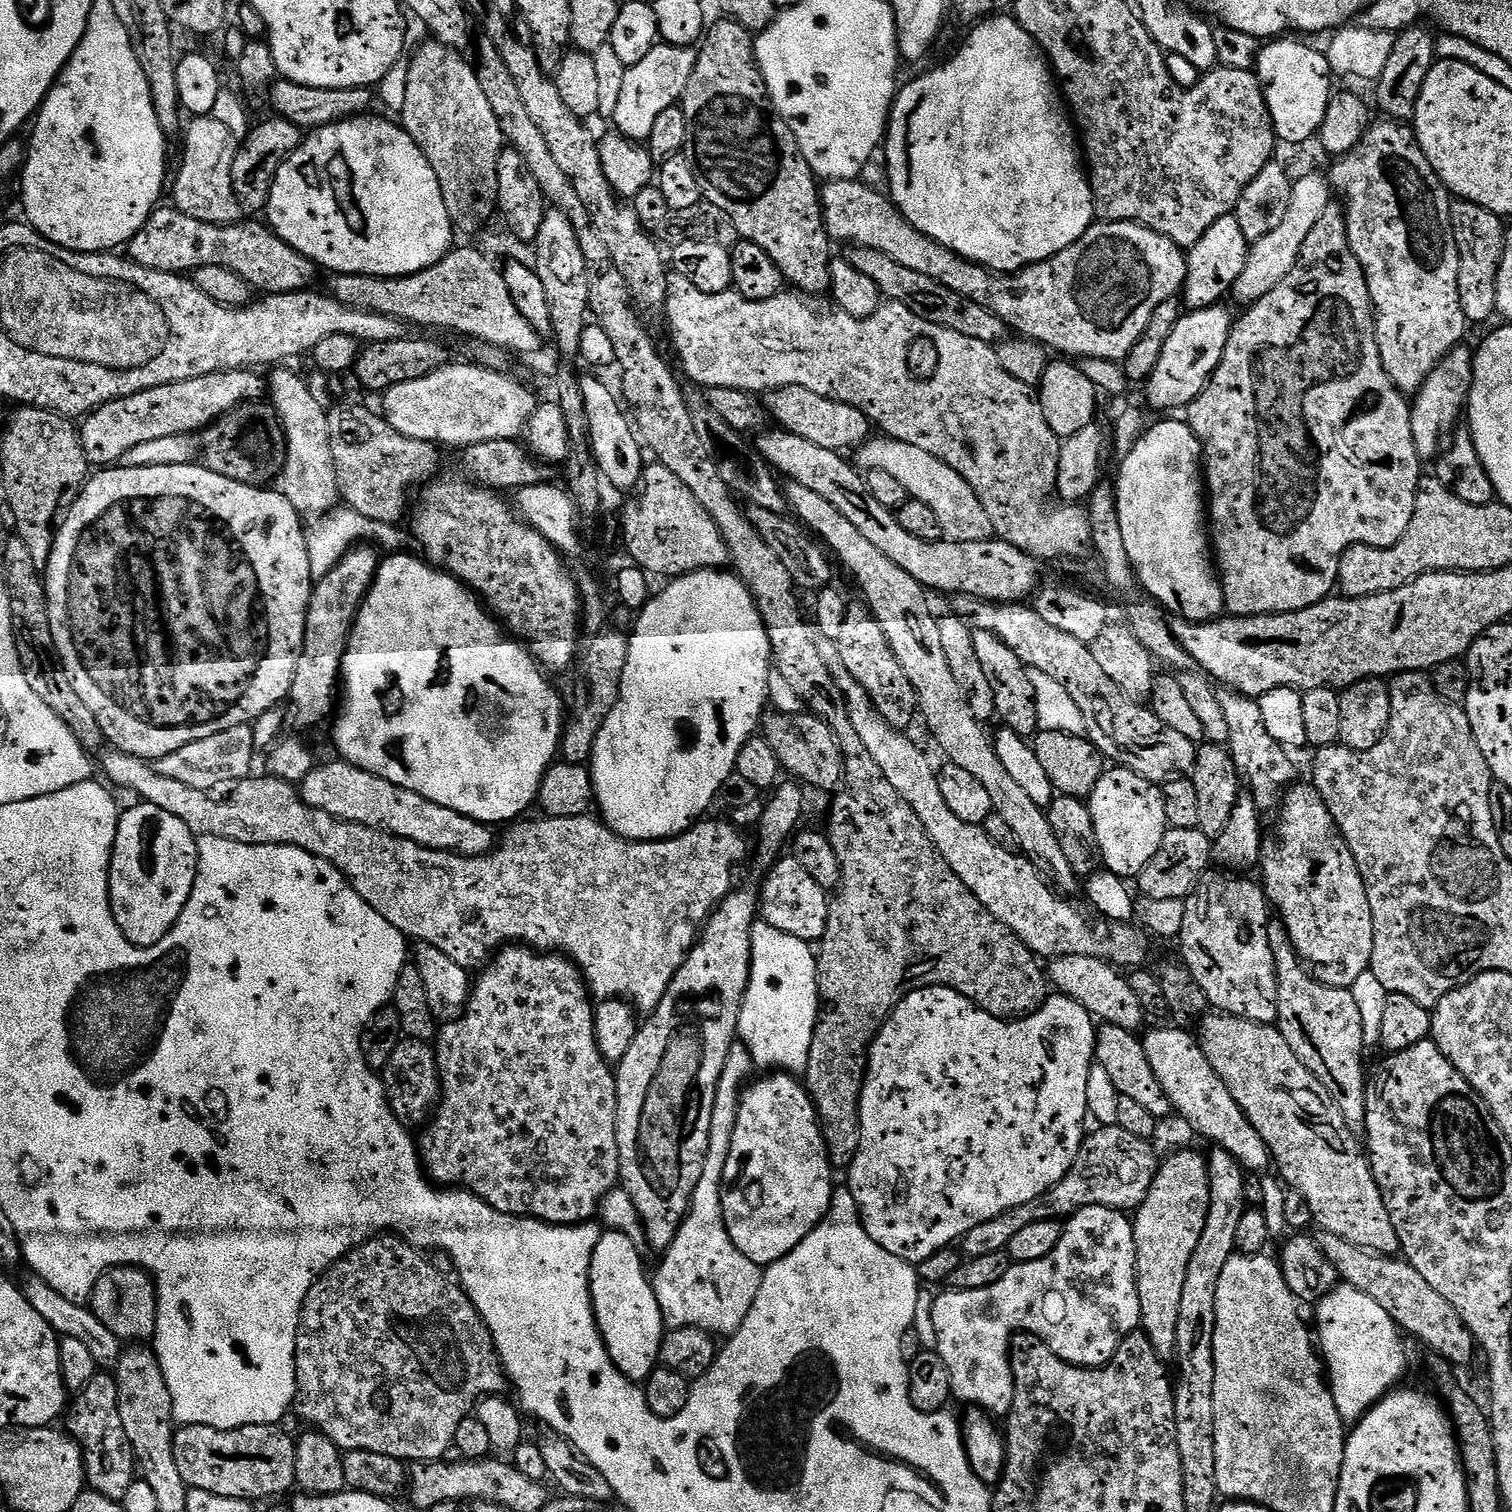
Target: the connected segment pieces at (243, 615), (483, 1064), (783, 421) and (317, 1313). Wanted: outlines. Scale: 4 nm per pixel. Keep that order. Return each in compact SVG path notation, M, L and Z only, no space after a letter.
M196 462L191 464L175 464L174 466L150 466L149 468L108 466L97 472L100 472L97 476L96 473L89 475L84 488L76 495L76 501L73 504L67 505L66 511L63 513L62 519L55 529L48 566L43 569L42 575L44 577L46 598L48 599L52 647L60 661L60 667L68 675L70 686L74 686L75 692L78 693L78 698L82 698L82 702L86 702L86 707L90 709L90 714L94 714L94 718L98 718L98 726L102 730L105 741L117 752L125 752L139 760L155 762L166 758L166 754L174 754L174 750L182 750L182 746L190 746L190 742L198 742L202 738L210 738L210 734L222 734L222 730L230 730L230 726L252 724L259 716L266 714L266 710L283 705L289 699L292 691L294 674L296 673L298 658L300 657L302 642L306 632L306 610L310 606L312 585L314 583L314 577L310 570L310 554L308 553L305 521L300 513L294 510L294 506L290 506L290 502L285 498L283 491L276 490L276 492L271 492L273 489L268 486L234 482L222 474L214 474L209 468L205 468Z
M527 946L499 949L480 974L471 985L464 1013L457 1020L447 1021L436 1033L434 1051L436 1069L440 1071L440 1099L434 1108L432 1133L425 1138L424 1144L422 1140L422 1163L427 1175L437 1185L459 1186L481 1196L500 1212L527 1214L546 1224L589 1223L599 1213L600 1204L608 1192L620 1184L620 1151L616 1137L616 1078L608 1061L602 1058L598 1050L594 1030L594 1000L584 983L584 976L569 957L541 954Z
M806 386L774 388L763 397L762 403L769 417L785 432L798 434L798 438L806 438L806 442L814 442L814 446L826 446L826 450L839 453L843 453L844 448L855 450L870 436L870 421L860 408L822 398L822 394L806 390Z
M381 1234L346 1253L317 1280L310 1294L306 1294L306 1302L300 1312L300 1329L296 1335L294 1412L308 1423L305 1425L326 1434L326 1438L330 1438L330 1442L334 1442L344 1452L370 1450L374 1454L390 1454L390 1458L405 1462L444 1460L452 1448L452 1439L462 1418L473 1415L485 1396L499 1396L505 1391L504 1387L509 1387L508 1373L496 1353L496 1344L483 1318L472 1305L472 1300L455 1279L447 1280L424 1256L427 1255L419 1248L413 1248L407 1240L402 1240L395 1234Z

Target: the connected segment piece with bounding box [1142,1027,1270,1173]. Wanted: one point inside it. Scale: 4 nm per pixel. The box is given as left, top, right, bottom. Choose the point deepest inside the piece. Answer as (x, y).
(1197, 1094)

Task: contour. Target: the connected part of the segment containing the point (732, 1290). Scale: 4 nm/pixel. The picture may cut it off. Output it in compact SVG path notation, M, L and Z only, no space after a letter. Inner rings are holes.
M741 1042L732 1044L730 1046L730 1054L726 1054L726 1066L722 1070L722 1078L718 1082L716 1093L714 1094L714 1114L710 1117L710 1146L708 1147L708 1153L706 1154L706 1164L702 1166L702 1178L698 1178L698 1186L694 1186L694 1194L692 1195L692 1201L688 1207L688 1214L685 1216L682 1226L674 1238L674 1242L668 1247L668 1251L663 1253L661 1260L664 1261L661 1262L660 1269L657 1270L656 1276L654 1272L654 1287L656 1290L656 1297L658 1298L658 1306L662 1310L662 1314L664 1315L669 1329L697 1328L698 1330L706 1330L717 1338L731 1338L732 1335L740 1329L742 1322L746 1322L746 1314L750 1314L750 1306L754 1306L754 1298L758 1298L758 1286L762 1286L764 1273L761 1265L750 1262L750 1258L746 1258L746 1254L742 1254L738 1250L738 1246L734 1246L734 1242L730 1242L730 1234L726 1230L726 1222L722 1218L722 1198L720 1197L719 1191L714 1190L714 1180L712 1184L712 1167L716 1167L716 1170L723 1169L726 1158L730 1154L730 1142L732 1141L732 1135L734 1134L736 1115L740 1109L740 1097L746 1085L753 1079L754 1073L752 1072L754 1072L754 1065L750 1050Z

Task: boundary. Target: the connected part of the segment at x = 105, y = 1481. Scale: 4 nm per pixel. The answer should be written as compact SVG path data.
M97 1370L94 1378L78 1393L67 1413L66 1431L84 1452L84 1478L87 1487L111 1500L124 1501L126 1490L138 1479L136 1455L126 1438L122 1418L118 1415L118 1386L115 1375L108 1370Z

